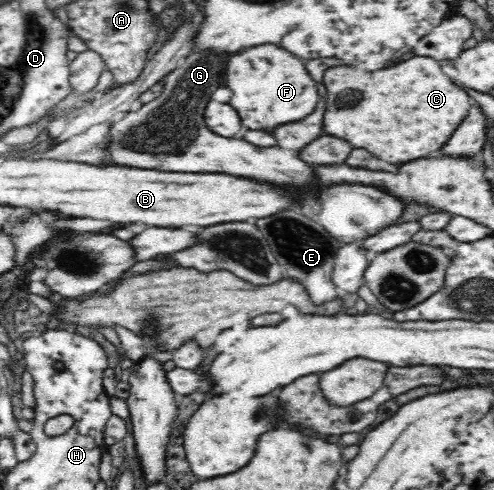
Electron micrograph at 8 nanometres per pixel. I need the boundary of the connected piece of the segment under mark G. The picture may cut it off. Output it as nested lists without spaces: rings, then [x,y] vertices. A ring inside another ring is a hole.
[[[195,46],[194,50],[178,66],[169,72],[162,83],[160,96],[143,104],[136,111],[128,111],[120,120],[109,124],[110,132],[108,141],[108,156],[106,162],[102,164],[118,164],[118,166],[132,166],[132,168],[152,168],[152,170],[164,170],[164,172],[222,172],[222,174],[234,174],[234,176],[246,176],[258,182],[270,182],[276,186],[294,186],[294,188],[304,188],[306,184],[312,184],[314,172],[312,168],[302,162],[297,154],[292,154],[290,150],[284,150],[280,146],[260,147],[250,144],[246,140],[238,140],[234,137],[224,137],[216,135],[210,131],[203,117],[206,105],[211,101],[214,91],[220,86],[224,86],[224,56],[214,50],[202,50]]]

